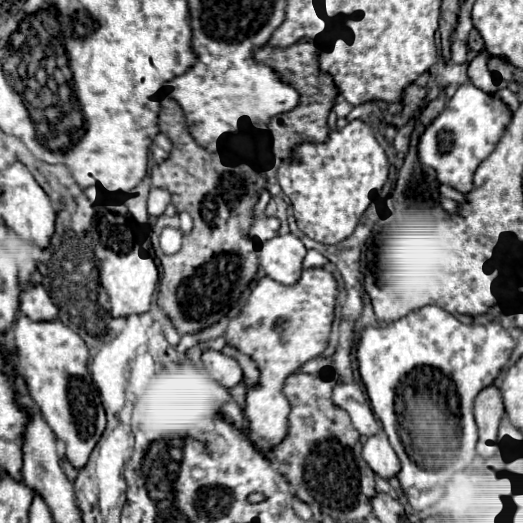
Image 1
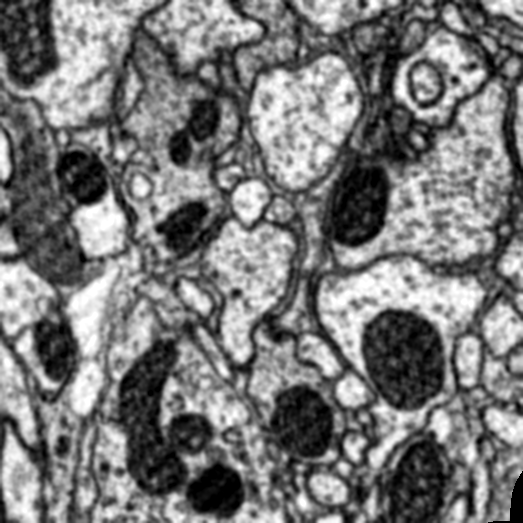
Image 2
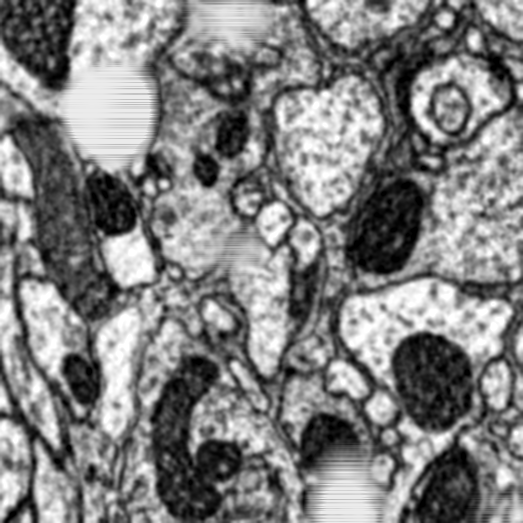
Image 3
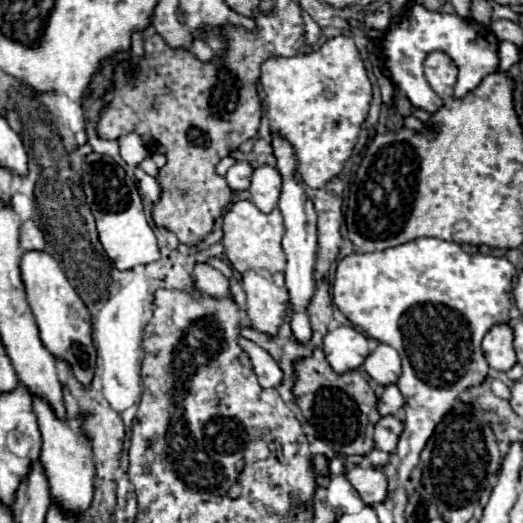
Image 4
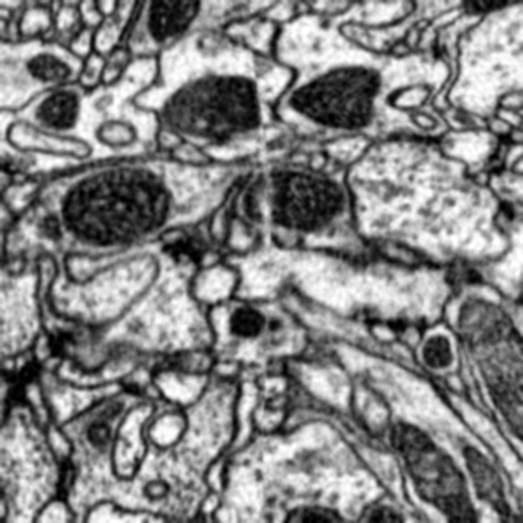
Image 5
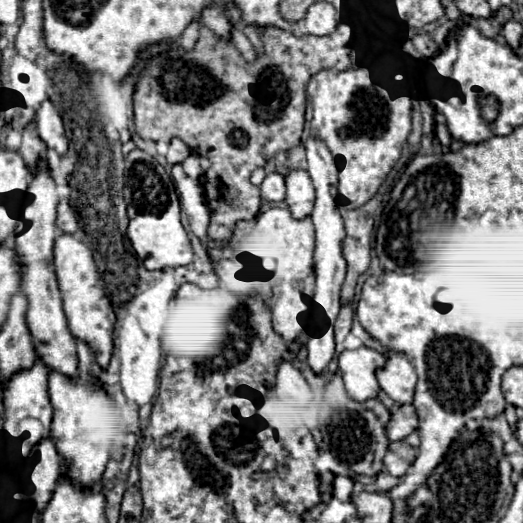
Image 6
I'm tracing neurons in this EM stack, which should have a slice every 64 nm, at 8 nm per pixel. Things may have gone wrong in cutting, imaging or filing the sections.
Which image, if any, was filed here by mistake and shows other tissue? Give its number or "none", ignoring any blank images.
5

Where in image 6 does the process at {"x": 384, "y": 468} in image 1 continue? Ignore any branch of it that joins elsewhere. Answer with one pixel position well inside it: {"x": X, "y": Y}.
{"x": 399, "y": 379}

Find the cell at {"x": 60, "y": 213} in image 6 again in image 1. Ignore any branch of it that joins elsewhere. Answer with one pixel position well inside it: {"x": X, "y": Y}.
{"x": 36, "y": 303}

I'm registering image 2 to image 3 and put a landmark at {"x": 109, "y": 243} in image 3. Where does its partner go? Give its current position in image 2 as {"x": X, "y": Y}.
{"x": 82, "y": 215}

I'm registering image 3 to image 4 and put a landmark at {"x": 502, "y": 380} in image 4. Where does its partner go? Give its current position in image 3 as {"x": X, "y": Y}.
{"x": 497, "y": 420}

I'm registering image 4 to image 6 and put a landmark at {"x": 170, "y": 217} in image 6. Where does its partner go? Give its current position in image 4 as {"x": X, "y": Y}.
{"x": 136, "y": 216}

